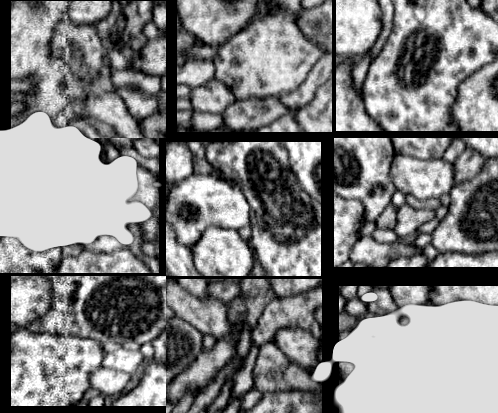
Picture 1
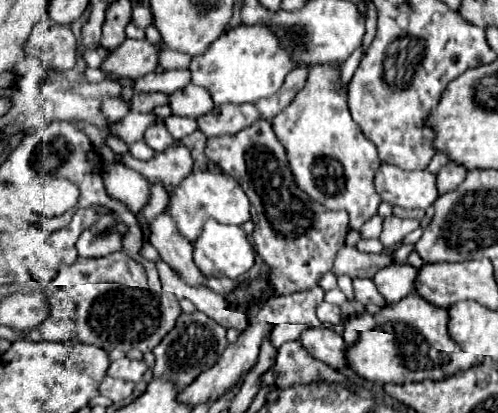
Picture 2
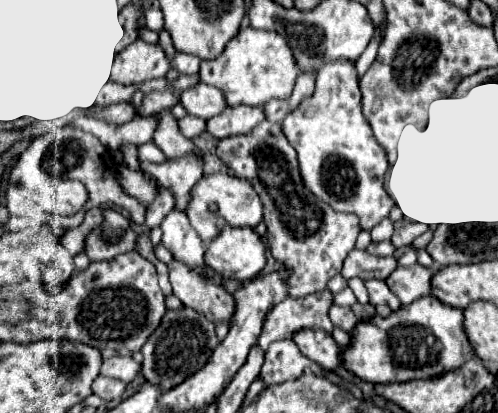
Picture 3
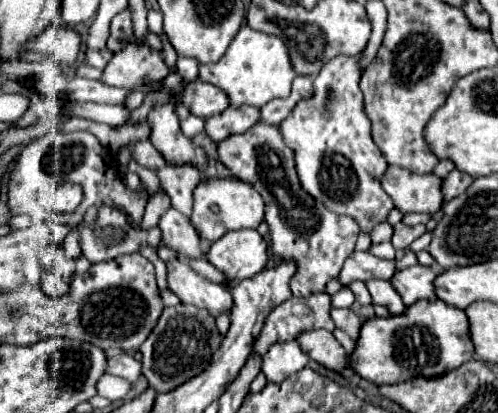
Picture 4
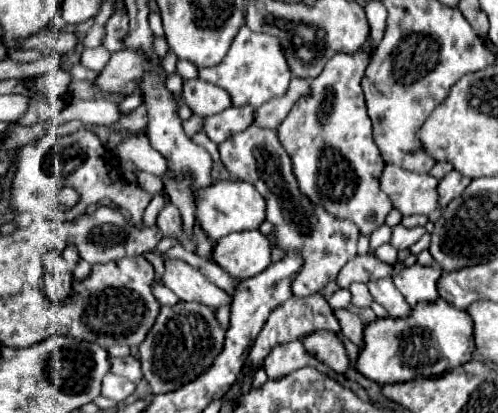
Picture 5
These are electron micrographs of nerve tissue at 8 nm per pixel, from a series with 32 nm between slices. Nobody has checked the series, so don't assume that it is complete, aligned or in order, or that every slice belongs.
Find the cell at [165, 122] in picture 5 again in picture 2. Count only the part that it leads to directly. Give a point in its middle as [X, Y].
[158, 136]

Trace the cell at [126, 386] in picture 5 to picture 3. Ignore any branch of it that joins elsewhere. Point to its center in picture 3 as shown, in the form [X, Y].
[106, 388]

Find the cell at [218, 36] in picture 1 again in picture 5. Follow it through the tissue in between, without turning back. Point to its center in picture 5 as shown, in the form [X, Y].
[201, 18]

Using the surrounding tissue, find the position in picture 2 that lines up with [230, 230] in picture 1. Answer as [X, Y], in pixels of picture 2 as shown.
[229, 225]

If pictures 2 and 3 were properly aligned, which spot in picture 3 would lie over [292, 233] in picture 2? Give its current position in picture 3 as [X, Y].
[304, 234]

